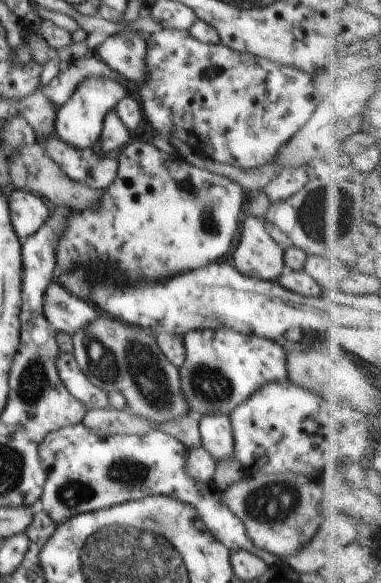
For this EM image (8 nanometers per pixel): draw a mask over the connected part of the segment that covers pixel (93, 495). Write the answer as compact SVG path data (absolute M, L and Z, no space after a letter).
M82 422L50 431L39 444L40 462L47 475L38 506L46 511L58 526L79 514L109 509L111 506L121 505L130 500L135 501L144 496L170 496L193 506L212 536L231 551L247 550L262 558L268 566L283 563L281 558L262 551L250 540L243 522L224 504L223 492L215 484L196 483L187 474L185 469L187 453L188 448L174 436L159 430L151 430L143 435L106 435L86 428Z

